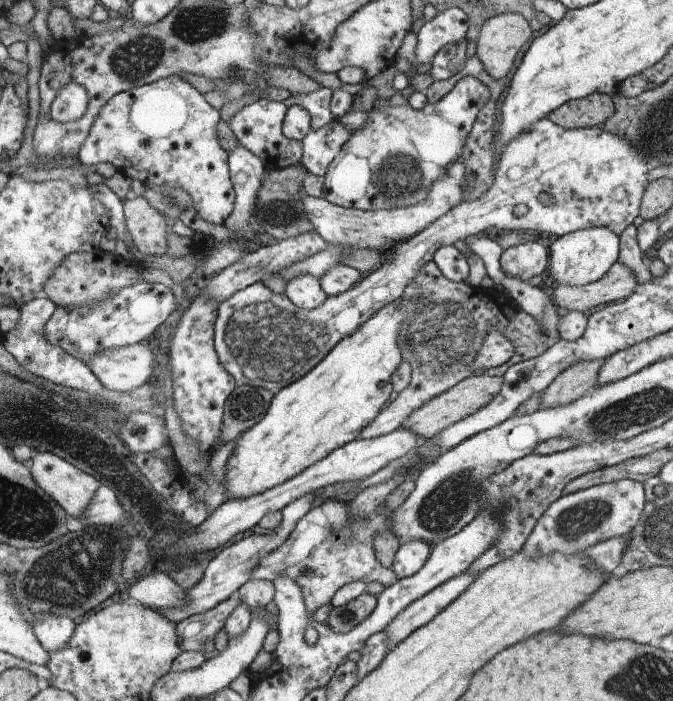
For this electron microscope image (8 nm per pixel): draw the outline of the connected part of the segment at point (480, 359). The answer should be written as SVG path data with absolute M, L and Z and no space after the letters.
M494 329L488 332L483 350L475 356L471 368L481 373L503 366L515 356L514 348L514 344L500 330Z

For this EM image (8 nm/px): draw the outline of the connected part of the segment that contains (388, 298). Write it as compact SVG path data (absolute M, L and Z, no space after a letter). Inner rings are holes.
M546 117L539 123L536 123L534 127L528 130L528 132L524 132L523 135L515 140L512 140L511 143L506 146L504 152L502 152L500 156L500 162L497 164L498 169L496 170L496 175L493 179L492 186L490 186L490 189L488 192L486 192L486 194L483 194L481 198L474 201L462 200L461 204L458 204L455 208L452 208L446 215L443 215L439 220L436 220L435 223L430 224L427 228L424 228L424 231L421 231L418 235L412 236L411 239L407 239L406 241L397 244L391 251L389 251L386 256L386 261L382 262L381 264L382 266L376 267L374 270L375 272L372 272L372 274L369 276L362 278L359 284L356 284L347 292L337 296L327 296L327 300L320 307L313 310L307 310L300 309L299 306L295 305L294 302L292 302L285 294L274 294L274 292L266 288L263 282L260 281L248 286L246 289L236 292L236 295L233 295L225 302L218 304L218 316L214 324L214 342L219 360L223 368L235 378L235 381L239 385L251 385L254 387L264 388L273 394L281 392L285 387L296 383L299 379L303 379L305 375L308 375L309 371L312 371L324 360L326 356L328 356L330 352L332 352L334 348L336 348L336 346L340 343L340 340L354 335L359 330L360 326L366 323L376 312L379 312L383 307L386 307L388 304L402 298L403 293L407 290L407 288L410 288L410 282L414 280L414 278L419 274L420 270L424 268L428 262L432 262L434 260L435 253L445 245L454 245L454 242L461 239L466 239L466 237L470 235L478 236L483 234L485 230L488 230L488 228L510 230L511 232L515 230L536 230L536 232L538 232L538 230L540 230L538 234L548 233L562 237L563 235L567 235L568 233L581 229L588 229L591 227L607 227L610 228L615 234L621 236L629 227L633 225L634 220L636 220L636 218L638 218L640 215L643 193L647 191L647 188L650 186L648 182L649 172L648 168L646 167L647 164L647 158L644 154L641 154L624 136L606 131L604 129L604 124L596 127L566 129L556 125L554 121L550 121ZM540 194L548 194L548 196L550 196L550 202L543 203L540 201ZM518 204L524 204L524 206L528 207L528 212L526 212L524 216L520 216L520 218L517 218L516 214L514 214L514 207L518 206Z

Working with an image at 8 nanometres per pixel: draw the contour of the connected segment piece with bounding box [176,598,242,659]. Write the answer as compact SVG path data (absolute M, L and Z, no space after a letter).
M228 598L215 608L200 615L191 615L176 626L180 648L183 651L201 651L207 659L213 658L215 637L225 627L232 610L242 603L240 600Z

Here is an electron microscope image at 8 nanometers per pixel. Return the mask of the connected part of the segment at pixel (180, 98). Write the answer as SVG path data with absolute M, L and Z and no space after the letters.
M173 75L116 95L95 120L78 157L82 165L110 163L126 177L137 179L143 184L169 183L182 188L194 200L195 208L203 220L212 225L224 225L235 209L235 188L231 181L229 154L218 141L217 127L220 122L219 111L206 104L201 93L180 76Z

